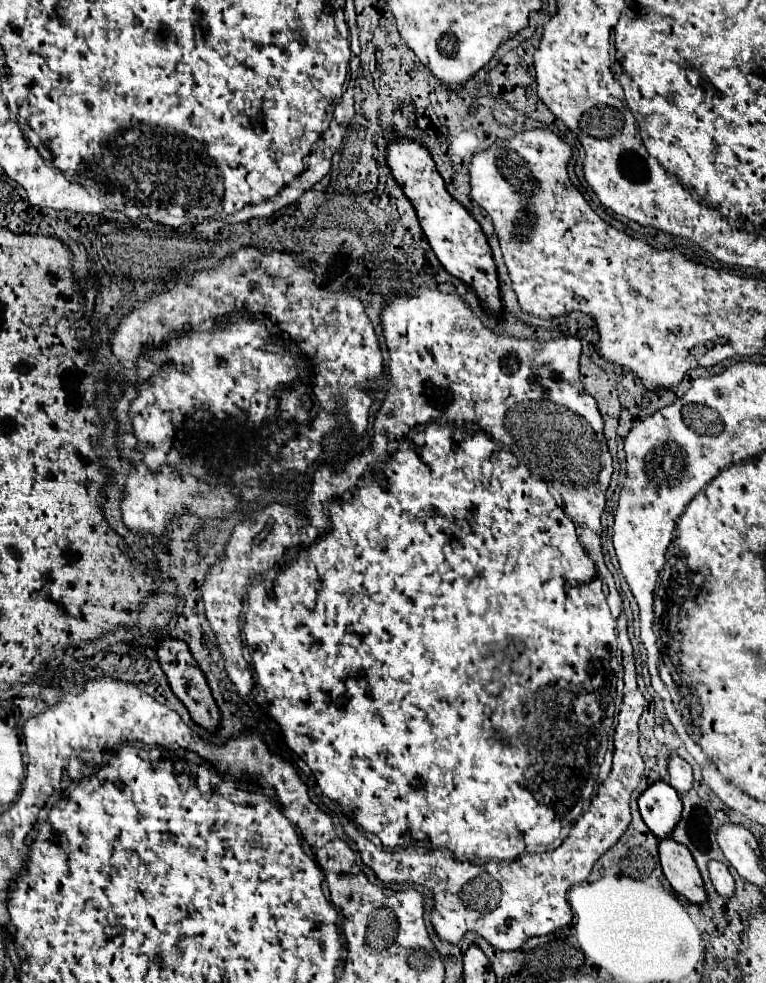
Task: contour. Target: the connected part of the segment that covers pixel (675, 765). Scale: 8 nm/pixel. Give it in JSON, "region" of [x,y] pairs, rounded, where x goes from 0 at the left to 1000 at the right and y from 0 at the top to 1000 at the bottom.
{"region":[[[884,767],[873,769],[871,775],[871,783],[873,783],[873,798],[889,808],[897,806],[905,798],[905,787],[902,787],[902,779]]]}

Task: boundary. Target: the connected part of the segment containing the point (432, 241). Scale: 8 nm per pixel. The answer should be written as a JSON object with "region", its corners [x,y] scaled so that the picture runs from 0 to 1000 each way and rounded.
{"region":[[[518,140],[510,142],[503,157],[505,169],[516,181],[516,185],[523,189],[526,197],[534,201],[534,205],[542,212],[542,218],[547,222],[547,228],[552,232],[552,238],[578,269],[578,273],[612,289],[628,307],[631,313],[641,317],[644,321],[654,319],[654,303],[651,303],[651,285],[646,267],[641,262],[641,252],[636,248],[636,242],[628,234],[628,230],[620,226],[620,222],[584,195],[578,181],[570,175],[570,169],[565,165],[565,159],[557,155],[555,149],[534,142],[534,140]]]}

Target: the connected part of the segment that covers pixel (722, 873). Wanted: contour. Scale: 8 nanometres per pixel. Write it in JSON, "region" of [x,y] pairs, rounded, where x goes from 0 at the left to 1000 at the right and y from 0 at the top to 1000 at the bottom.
{"region":[[[928,875],[928,877],[926,877],[926,891],[928,891],[928,897],[931,897],[933,905],[936,905],[941,911],[954,911],[954,909],[957,909],[960,897],[957,897],[957,891],[954,891],[952,883],[949,883],[944,877]]]}

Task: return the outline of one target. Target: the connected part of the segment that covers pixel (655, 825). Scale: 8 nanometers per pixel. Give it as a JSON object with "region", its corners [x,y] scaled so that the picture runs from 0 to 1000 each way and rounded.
{"region":[[[866,793],[852,796],[845,804],[839,804],[832,818],[839,836],[858,852],[871,852],[876,848],[892,824],[886,808]]]}

